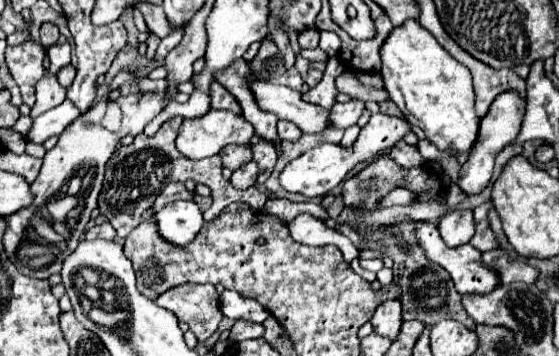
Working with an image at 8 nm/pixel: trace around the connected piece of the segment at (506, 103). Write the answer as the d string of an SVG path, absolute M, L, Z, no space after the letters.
M501 94L501 98L497 98L497 102L493 102L489 114L481 120L481 134L477 138L477 146L471 150L469 160L461 166L459 178L455 180L455 184L467 194L481 194L487 184L491 182L493 176L493 164L495 164L495 156L511 142L515 140L515 136L521 130L521 122L525 116L525 102L521 102L521 98L517 98L517 94Z

